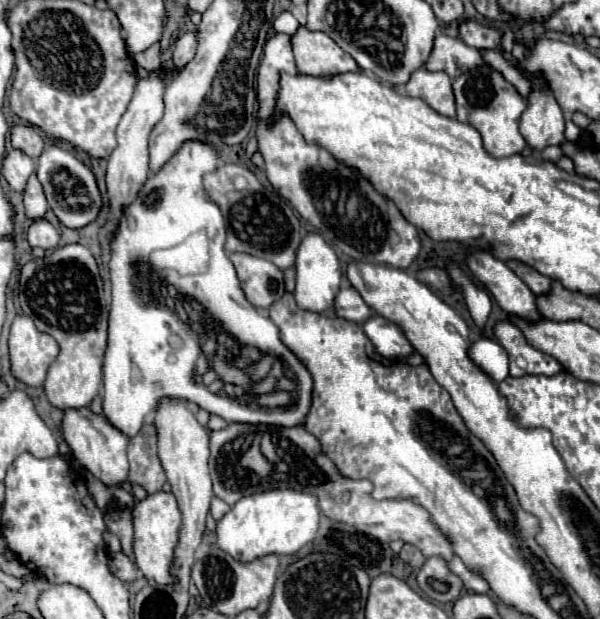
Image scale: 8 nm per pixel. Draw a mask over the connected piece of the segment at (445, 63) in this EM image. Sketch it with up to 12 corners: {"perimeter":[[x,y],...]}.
{"perimeter":[[445,33],[425,61],[451,79],[485,65],[479,51]]}

